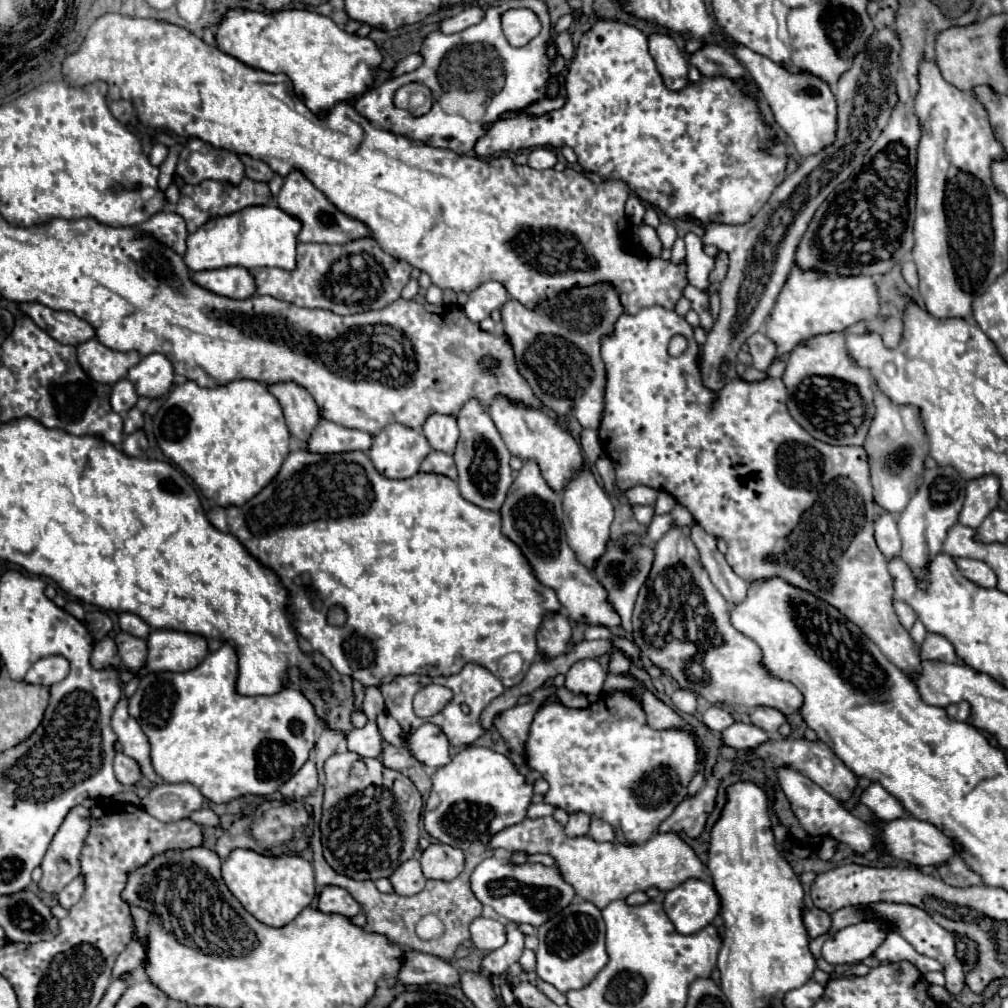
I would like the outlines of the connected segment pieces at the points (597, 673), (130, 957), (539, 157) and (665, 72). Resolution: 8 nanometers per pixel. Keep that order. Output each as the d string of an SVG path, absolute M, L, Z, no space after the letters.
M579 660L565 674L565 688L573 694L599 694L607 672L595 660Z
M133 938L127 948L117 956L117 962L115 962L115 968L113 968L113 976L125 976L125 974L131 974L133 970L137 970L143 962L145 962L145 944L137 938Z
M535 148L535 150L529 152L527 166L543 170L543 168L553 168L555 162L557 162L557 154L553 150L549 150L549 148Z
M653 34L649 36L649 52L657 62L657 70L671 90L681 90L689 84L687 80L687 58L675 38Z

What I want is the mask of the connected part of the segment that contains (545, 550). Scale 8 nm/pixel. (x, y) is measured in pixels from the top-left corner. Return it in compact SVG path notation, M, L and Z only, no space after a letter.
M527 460L519 470L517 486L513 482L505 504L501 506L501 518L503 518L503 534L523 550L539 582L557 592L561 606L573 620L583 624L603 624L607 628L619 626L621 620L607 604L605 600L607 594L603 586L577 560L577 556L569 548L563 528L561 496L549 488L535 460Z

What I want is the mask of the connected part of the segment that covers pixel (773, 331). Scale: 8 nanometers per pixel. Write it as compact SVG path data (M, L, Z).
M793 264L791 274L777 298L777 304L765 324L765 336L775 342L777 356L789 354L801 340L825 334L839 332L857 320L867 320L869 330L877 330L883 336L887 348L895 348L901 340L901 324L897 318L879 320L879 296L871 276L837 276L825 274L823 270L801 270Z

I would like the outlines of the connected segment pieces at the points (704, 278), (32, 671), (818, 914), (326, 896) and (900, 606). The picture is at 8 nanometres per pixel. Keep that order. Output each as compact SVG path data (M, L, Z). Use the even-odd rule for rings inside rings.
M695 234L685 236L685 246L687 246L687 280L691 286L699 290L709 288L709 274L713 272L715 260L703 252L703 242Z
M47 656L47 658L37 660L29 668L29 672L25 676L25 682L51 686L51 684L61 682L67 674L69 674L69 660L67 658L63 658L63 656Z
M811 908L803 912L803 922L807 926L809 938L817 938L831 930L831 916L821 908Z
M325 886L319 894L319 904L321 912L337 912L347 918L353 918L361 912L361 904L345 888L339 886Z
M895 602L893 606L895 606L895 612L897 612L897 616L899 616L901 626L903 626L905 630L911 630L911 628L913 628L913 622L917 620L917 614L913 612L913 608L907 606L905 602Z

